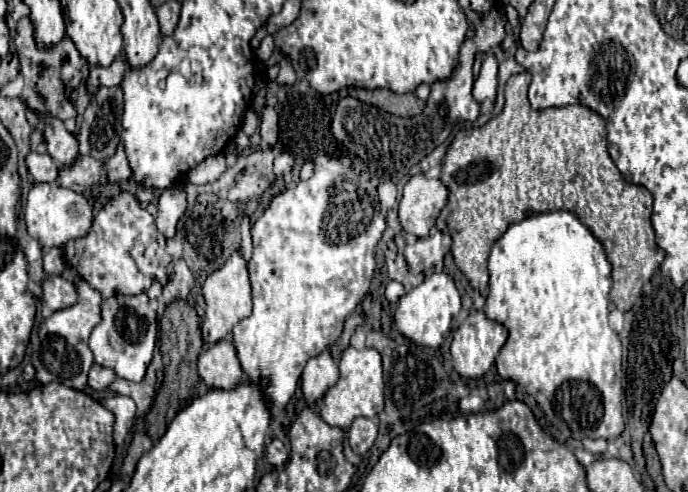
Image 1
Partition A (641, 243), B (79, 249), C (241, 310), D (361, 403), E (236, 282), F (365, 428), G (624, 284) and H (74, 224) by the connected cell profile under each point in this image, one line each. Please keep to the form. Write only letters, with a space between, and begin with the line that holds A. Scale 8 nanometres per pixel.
A G
B
C E
D
F
H

